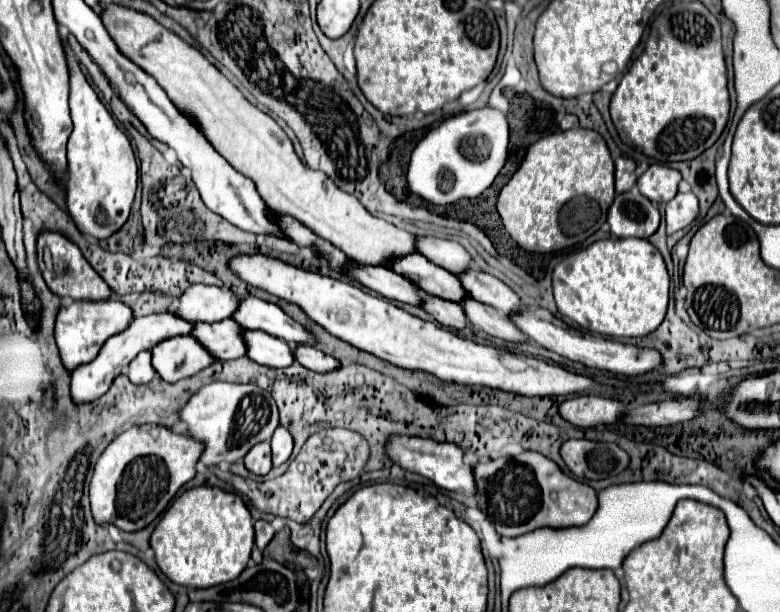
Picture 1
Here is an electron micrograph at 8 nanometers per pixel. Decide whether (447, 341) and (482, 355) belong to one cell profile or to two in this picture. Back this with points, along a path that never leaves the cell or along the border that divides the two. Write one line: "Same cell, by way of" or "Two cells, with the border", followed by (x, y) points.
Same cell, by way of (453, 347)

